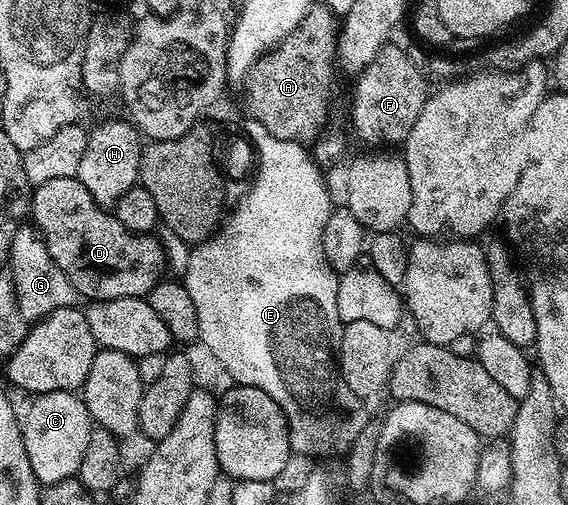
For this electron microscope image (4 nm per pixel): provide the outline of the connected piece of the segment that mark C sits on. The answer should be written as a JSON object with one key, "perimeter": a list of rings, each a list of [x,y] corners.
{"perimeter":[[[74,391],[36,395],[25,416],[21,418],[22,440],[31,468],[38,481],[45,486],[74,477],[80,468],[91,440],[93,423],[87,405]]]}

